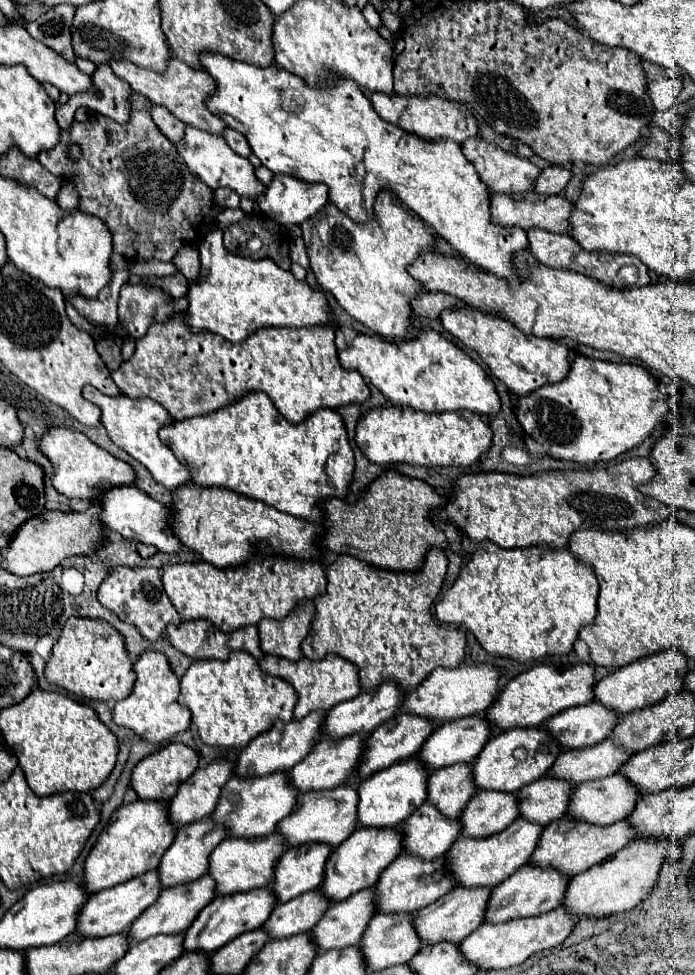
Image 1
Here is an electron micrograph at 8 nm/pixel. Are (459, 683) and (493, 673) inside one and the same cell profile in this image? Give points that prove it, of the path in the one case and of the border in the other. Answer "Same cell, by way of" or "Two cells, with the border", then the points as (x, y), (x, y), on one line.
Same cell, by way of (476, 685)

